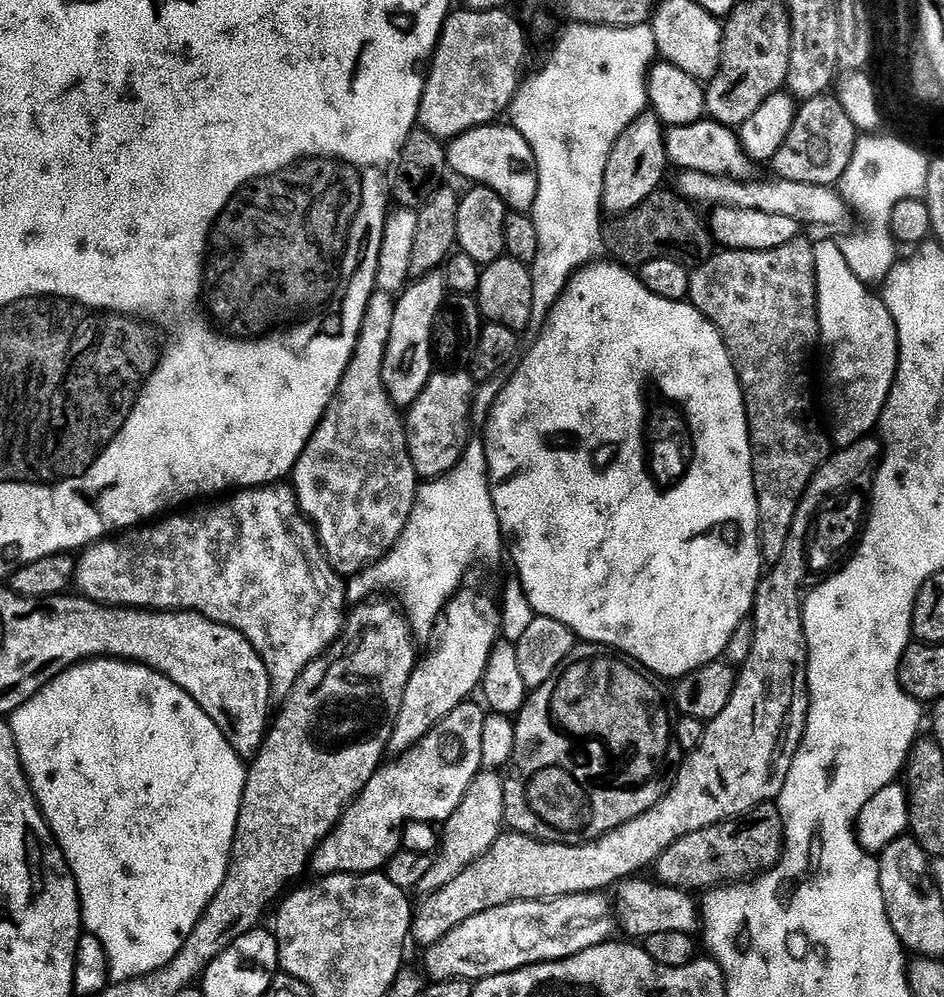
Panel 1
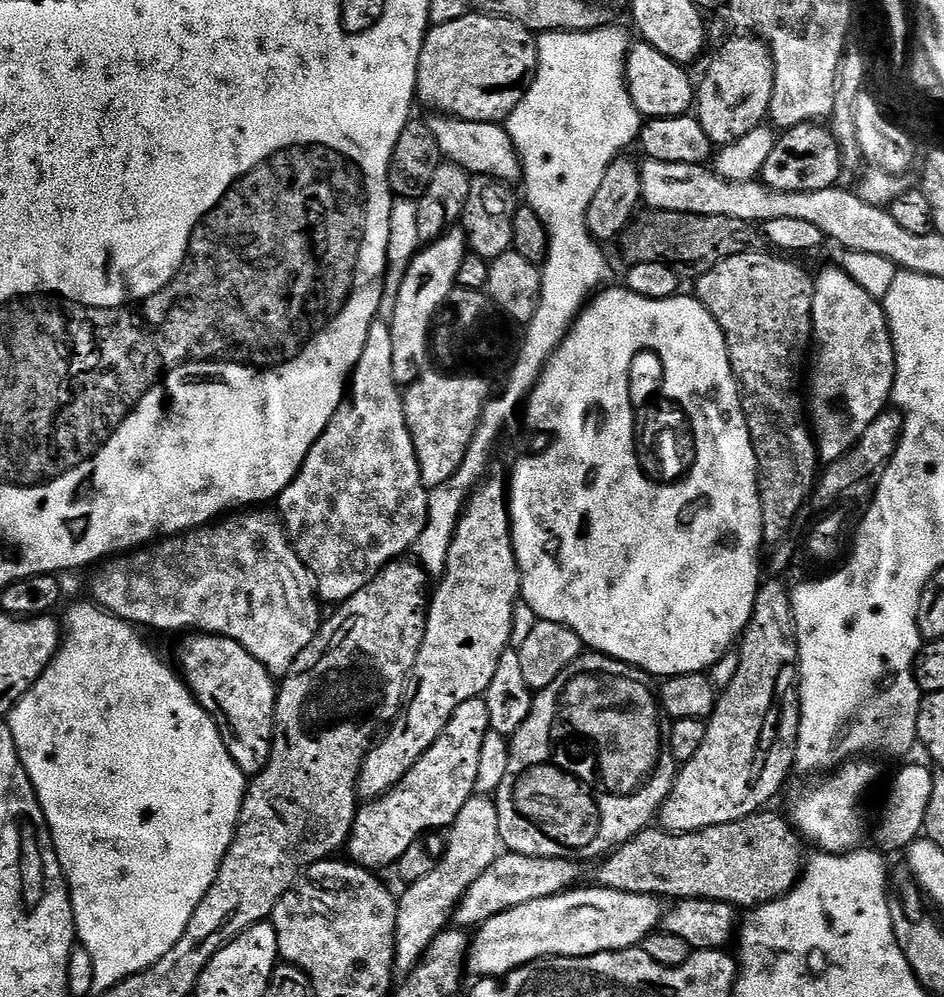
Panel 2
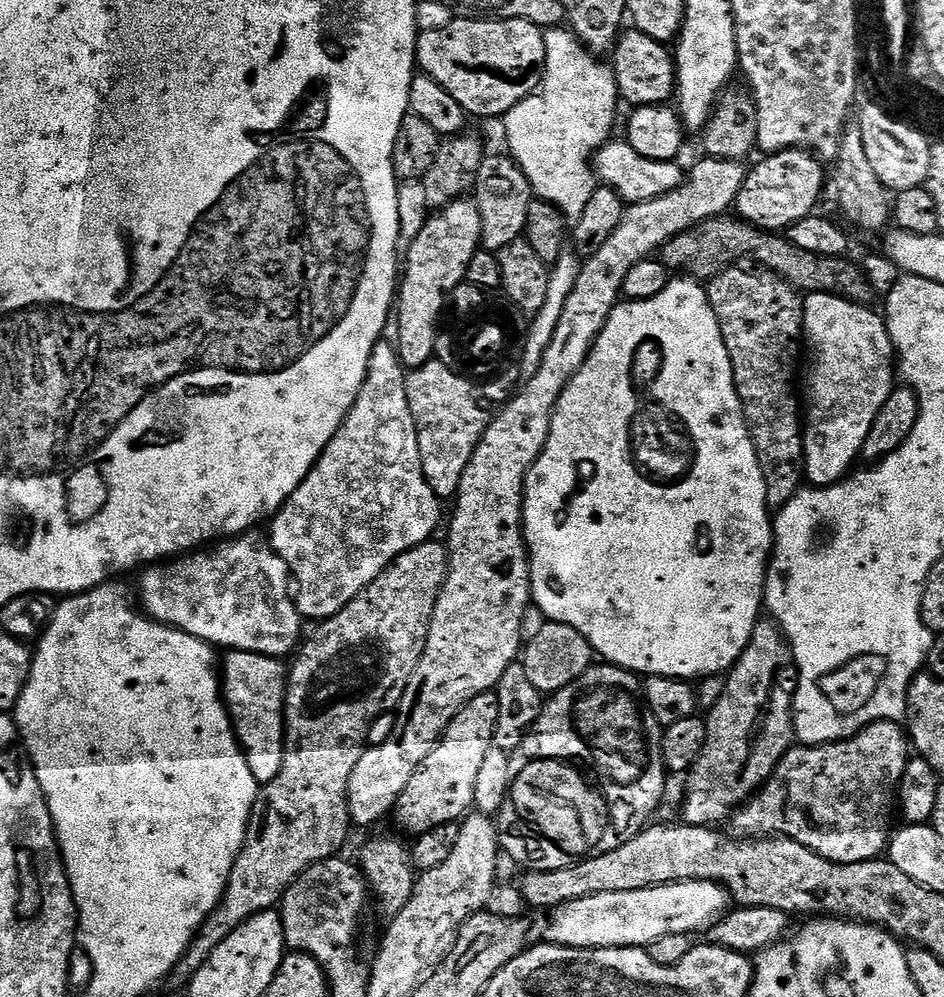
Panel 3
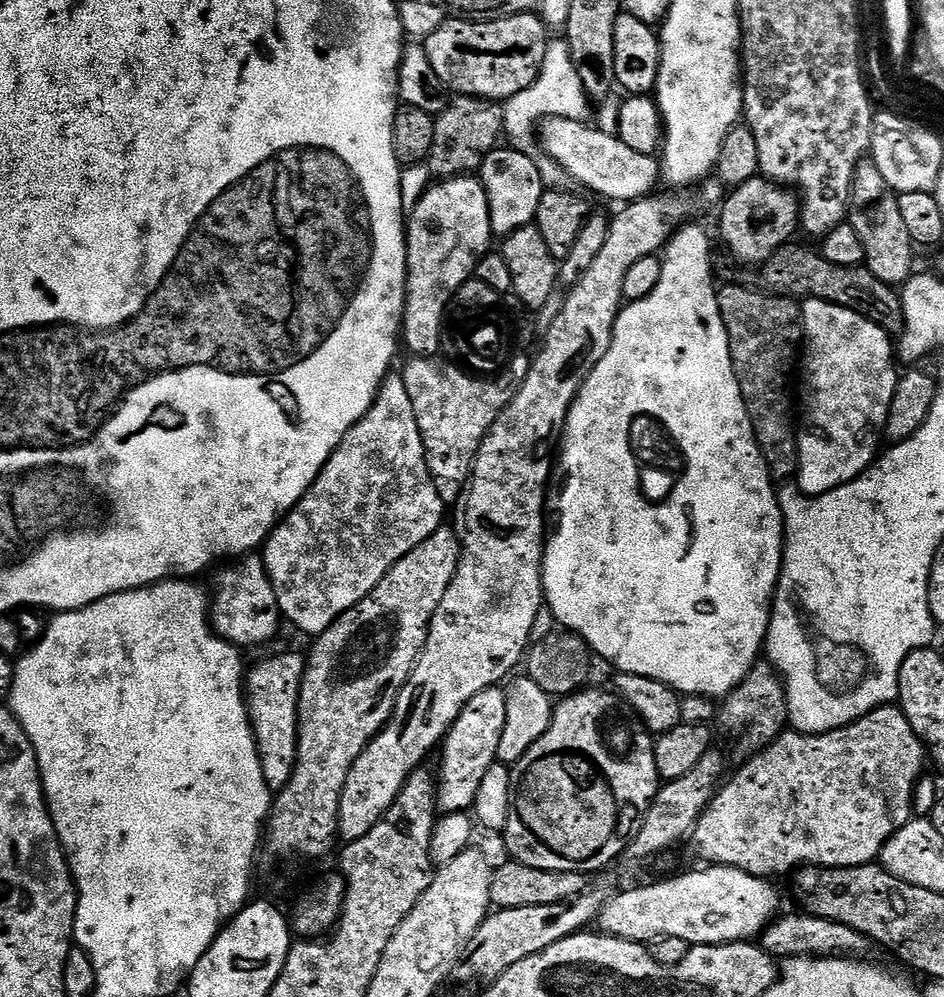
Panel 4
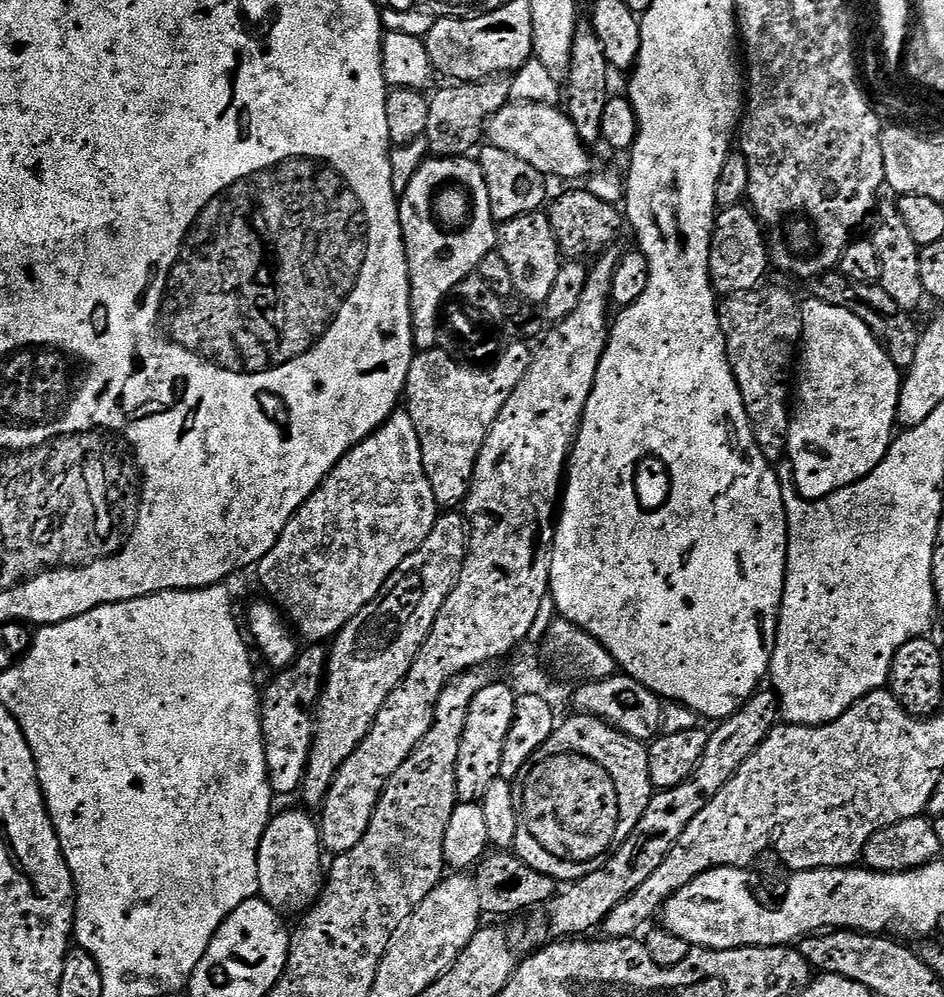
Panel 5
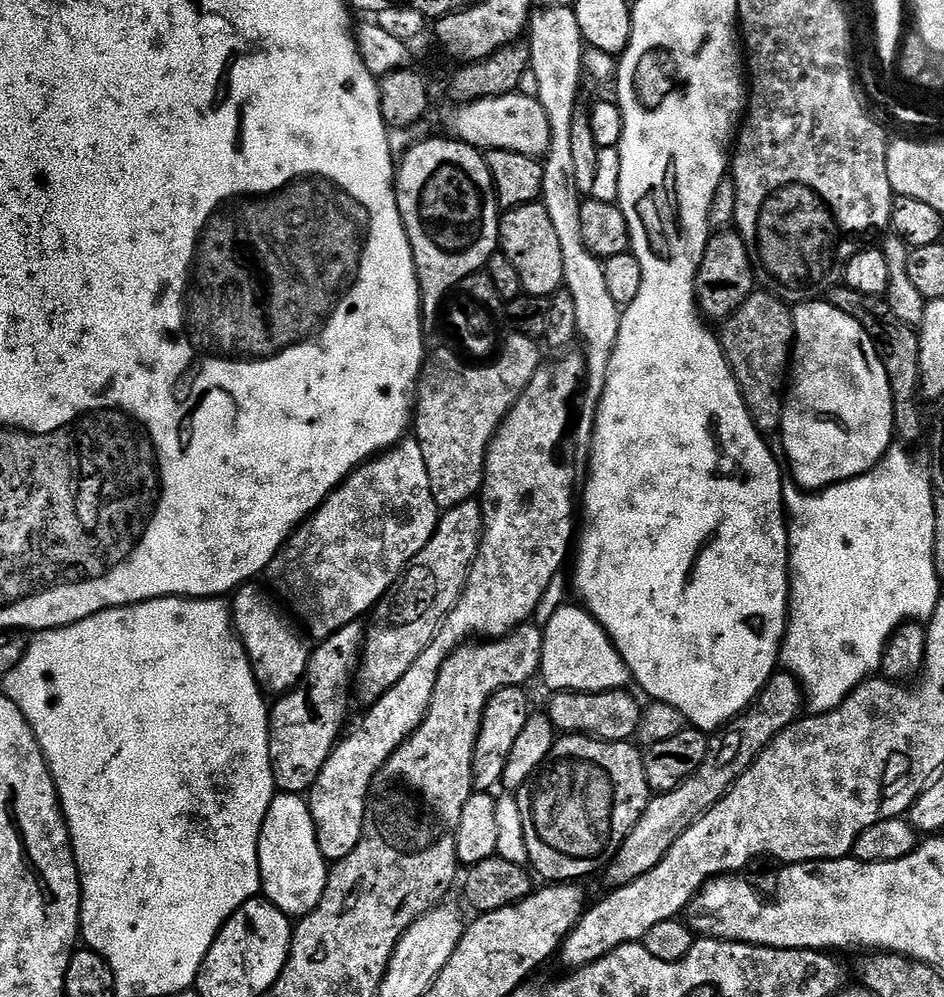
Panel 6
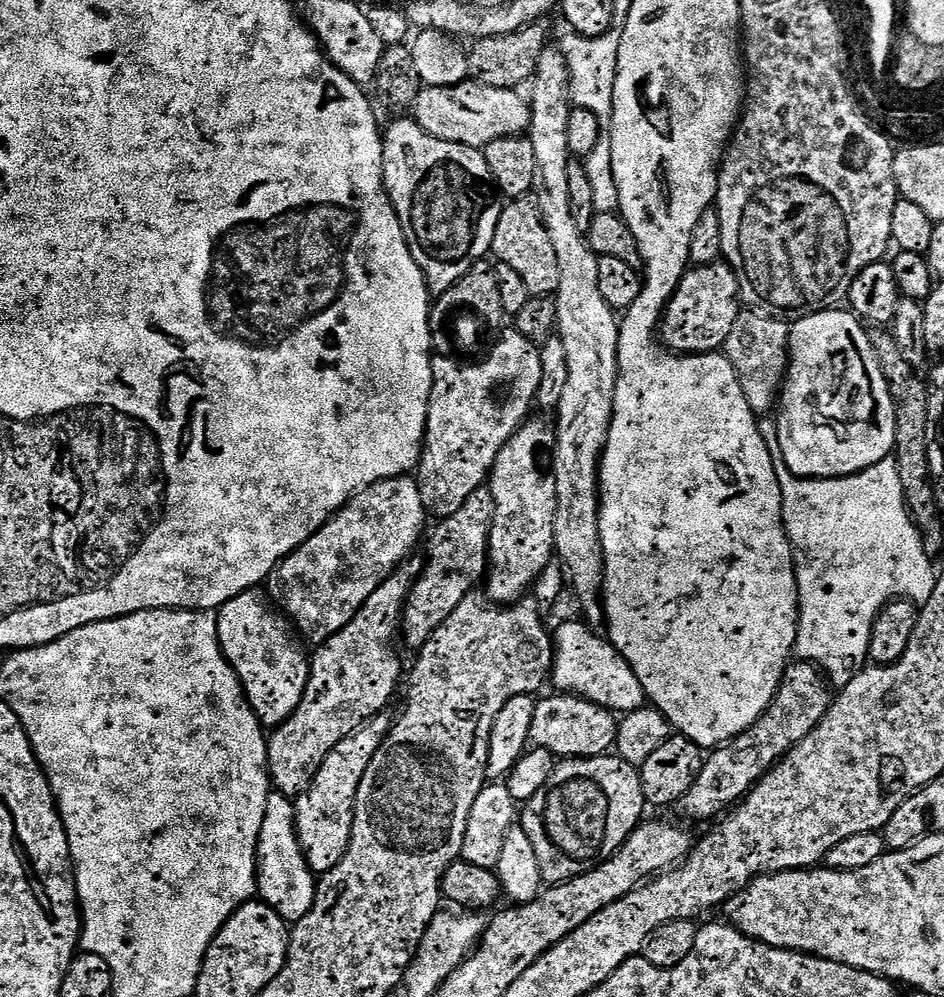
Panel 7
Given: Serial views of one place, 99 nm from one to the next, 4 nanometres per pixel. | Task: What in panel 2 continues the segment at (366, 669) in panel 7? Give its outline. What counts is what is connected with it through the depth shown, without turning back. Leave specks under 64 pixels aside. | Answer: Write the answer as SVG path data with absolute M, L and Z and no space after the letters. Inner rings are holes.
M211 632L184 638L178 663L184 683L220 727L230 758L234 758L245 777L257 776L270 762L272 738L276 735L277 681L265 664L230 638L213 636Z

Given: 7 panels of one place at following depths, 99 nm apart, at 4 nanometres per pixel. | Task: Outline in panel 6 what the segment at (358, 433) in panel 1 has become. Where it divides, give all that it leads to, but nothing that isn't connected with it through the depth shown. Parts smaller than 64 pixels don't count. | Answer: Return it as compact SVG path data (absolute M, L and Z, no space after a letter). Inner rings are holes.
M405 438L396 447L373 456L368 463L355 468L289 536L264 569L263 579L268 579L267 587L278 600L280 595L279 603L304 623L303 631L309 637L312 635L313 641L328 640L342 630L342 626L355 624L371 613L399 580L409 562L423 550L426 542L430 542L440 517L441 513L428 488L420 444L415 438Z

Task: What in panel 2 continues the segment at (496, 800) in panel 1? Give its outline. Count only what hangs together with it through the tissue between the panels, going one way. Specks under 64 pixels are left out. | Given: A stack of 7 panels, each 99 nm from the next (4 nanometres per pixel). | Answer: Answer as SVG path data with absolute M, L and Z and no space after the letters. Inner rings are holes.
M474 794L462 806L458 818L447 829L448 849L436 861L436 869L426 878L407 885L399 897L398 926L396 927L396 972L407 974L419 966L426 950L438 934L449 927L457 904L482 874L501 855L498 810L492 796Z

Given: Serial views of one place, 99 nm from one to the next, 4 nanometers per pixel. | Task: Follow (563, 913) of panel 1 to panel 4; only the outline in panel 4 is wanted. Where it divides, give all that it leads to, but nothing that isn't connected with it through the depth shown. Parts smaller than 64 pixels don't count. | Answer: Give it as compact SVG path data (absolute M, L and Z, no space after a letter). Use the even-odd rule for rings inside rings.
M704 866L701 872L684 872L661 884L648 884L645 888L632 888L629 892L617 891L601 910L598 928L609 936L620 936L624 940L637 942L647 942L659 936L682 938L690 946L748 942L759 937L781 911L780 896L768 884L771 883L765 877L752 876L741 868Z

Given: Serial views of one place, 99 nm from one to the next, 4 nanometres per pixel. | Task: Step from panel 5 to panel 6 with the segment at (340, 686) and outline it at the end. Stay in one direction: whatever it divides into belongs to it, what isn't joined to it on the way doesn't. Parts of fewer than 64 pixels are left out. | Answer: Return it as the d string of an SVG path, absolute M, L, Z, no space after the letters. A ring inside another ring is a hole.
M475 499L447 509L436 524L430 542L409 562L399 580L372 609L366 620L362 651L358 657L358 684L365 705L371 706L400 681L430 646L450 609L456 607L468 572L480 549L484 514Z

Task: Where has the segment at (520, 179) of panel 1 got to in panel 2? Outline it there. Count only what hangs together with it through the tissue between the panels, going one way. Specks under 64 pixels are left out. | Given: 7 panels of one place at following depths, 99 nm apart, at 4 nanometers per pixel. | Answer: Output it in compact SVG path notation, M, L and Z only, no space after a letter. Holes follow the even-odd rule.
M436 114L433 117L428 120L428 125L430 130L434 130L434 138L438 138L440 154L445 161L458 164L476 176L492 176L496 180L509 182L521 179L520 153L503 123L470 122L447 114Z

